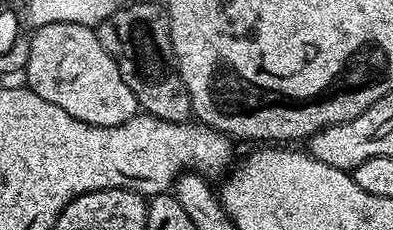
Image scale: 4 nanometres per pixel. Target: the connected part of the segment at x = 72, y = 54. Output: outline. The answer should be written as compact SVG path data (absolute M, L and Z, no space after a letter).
M50 23L34 28L35 36L29 39L29 57L25 68L26 86L37 97L45 97L49 105L57 105L94 127L116 127L129 120L140 110L133 97L133 89L125 85L121 69L101 45L96 28L72 23Z

